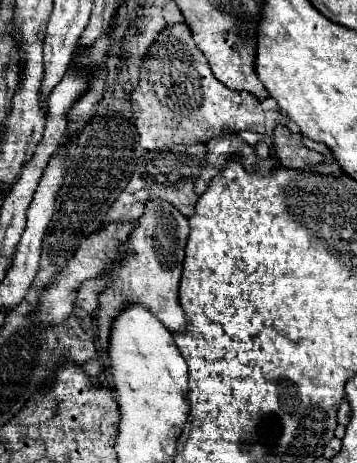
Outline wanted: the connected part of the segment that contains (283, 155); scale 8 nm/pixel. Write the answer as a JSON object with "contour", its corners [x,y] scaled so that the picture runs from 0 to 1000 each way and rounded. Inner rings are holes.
{"contour":[[[776,268],[765,281],[765,333],[798,359],[854,359],[894,354],[905,337],[849,311],[843,289],[821,289],[798,268]]]}

